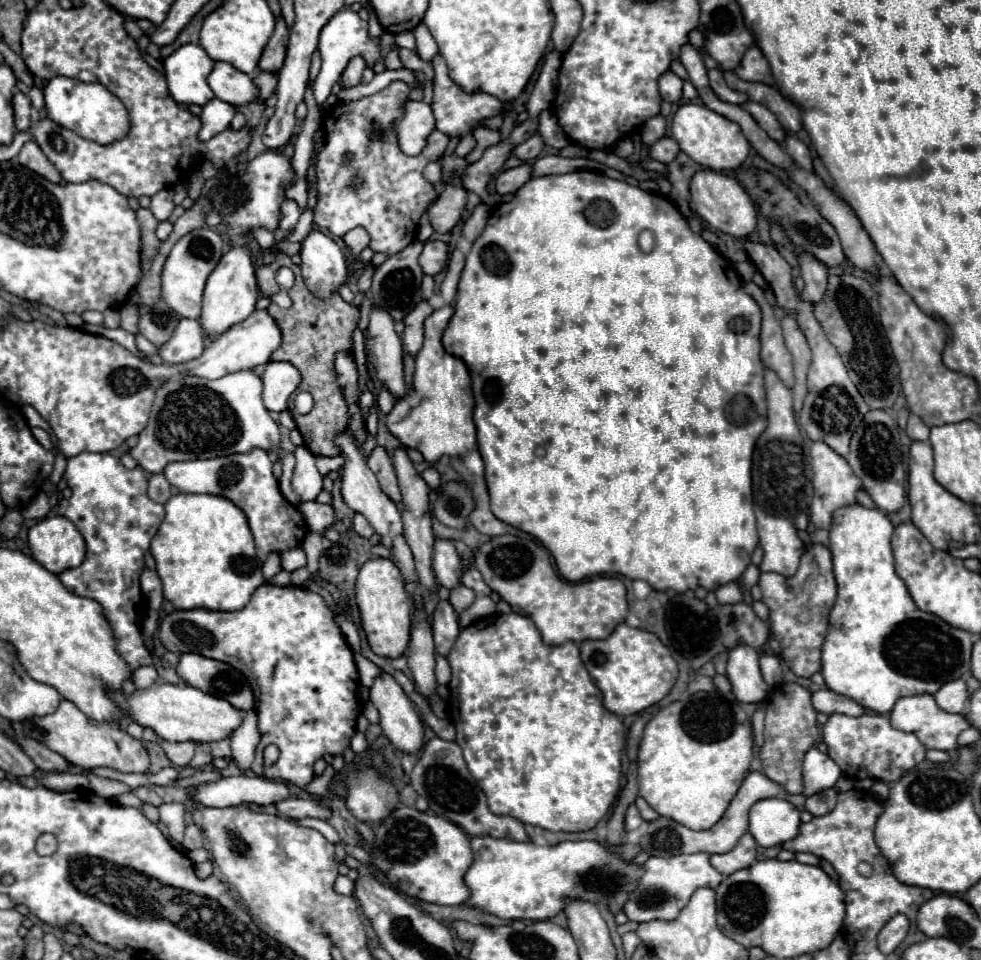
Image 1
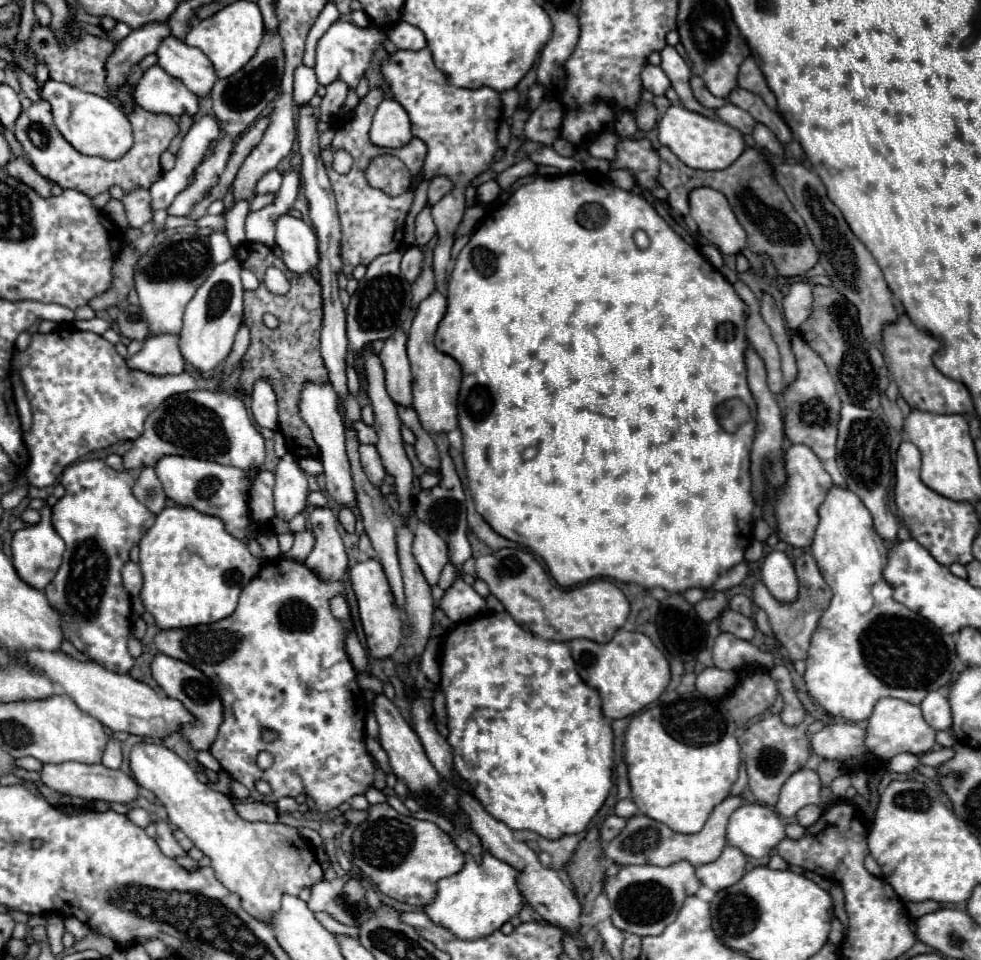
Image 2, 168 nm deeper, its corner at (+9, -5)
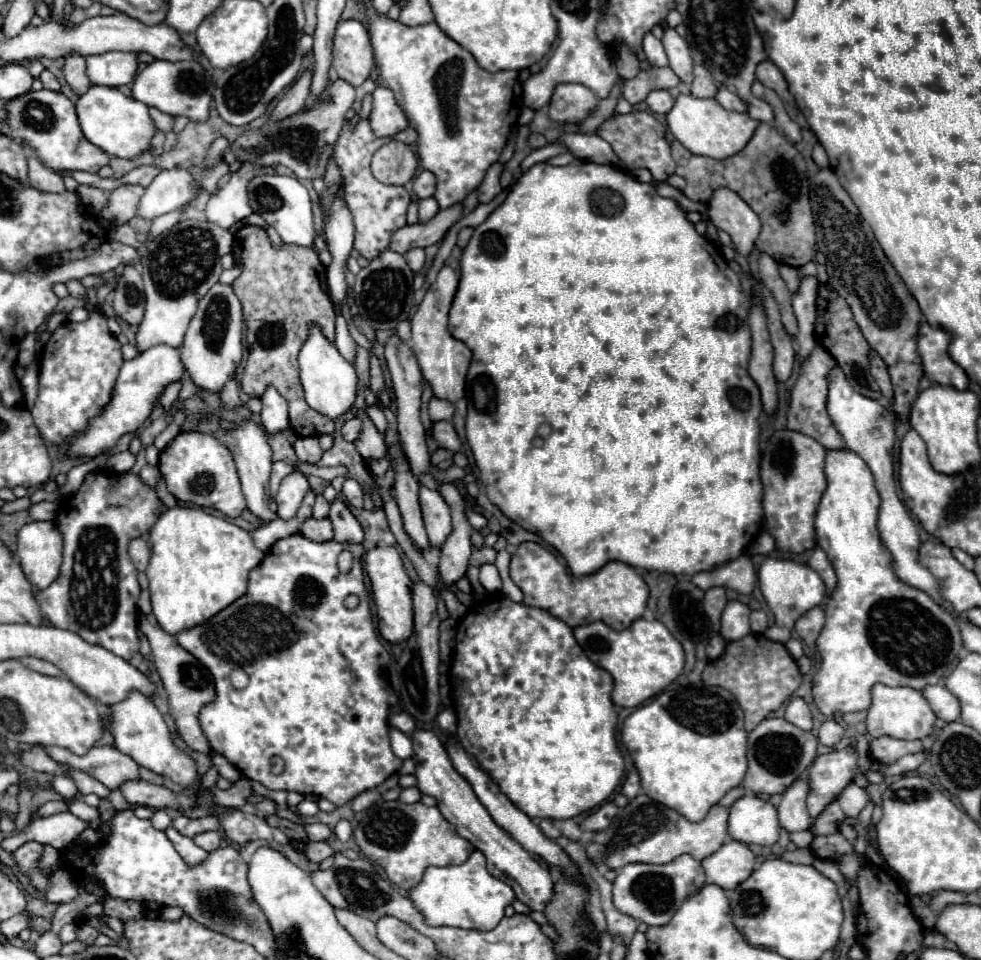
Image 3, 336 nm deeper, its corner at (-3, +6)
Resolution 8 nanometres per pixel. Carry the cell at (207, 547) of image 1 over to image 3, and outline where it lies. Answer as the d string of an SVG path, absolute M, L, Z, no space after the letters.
M175 506L167 508L149 532L149 546L151 546L151 560L149 560L149 592L151 592L151 606L157 618L157 624L167 630L167 634L179 634L193 626L203 624L231 602L241 598L247 592L247 574L263 560L263 552L253 544L251 534L241 530L239 526L231 524L225 518L217 518L203 508L189 508L189 506Z

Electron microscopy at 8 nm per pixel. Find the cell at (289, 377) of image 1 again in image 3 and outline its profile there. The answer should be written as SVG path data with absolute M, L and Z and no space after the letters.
M269 386L265 394L261 396L263 410L261 410L261 424L267 434L279 434L289 428L289 416L287 416L287 402L285 398Z

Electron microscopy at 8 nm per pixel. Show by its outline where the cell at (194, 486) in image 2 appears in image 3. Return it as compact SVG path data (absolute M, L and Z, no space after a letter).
M179 432L159 454L159 470L167 484L167 490L185 504L203 508L215 508L227 518L237 518L245 510L245 498L241 494L235 462L225 444L221 444L209 432Z

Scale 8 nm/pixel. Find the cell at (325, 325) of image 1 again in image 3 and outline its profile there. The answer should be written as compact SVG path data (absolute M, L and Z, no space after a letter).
M241 226L235 232L235 240L233 240L233 256L235 256L235 264L241 266L241 274L233 280L231 288L237 294L241 306L243 306L243 318L247 324L247 344L249 344L249 358L243 370L243 378L241 378L241 388L245 394L249 396L263 396L263 390L267 386L277 388L277 392L287 400L289 404L289 420L291 420L291 430L297 436L319 436L319 434L333 434L335 432L335 424L331 418L319 414L317 410L313 410L311 406L307 406L305 402L305 394L303 394L303 386L299 382L299 366L297 366L297 354L307 338L307 330L317 324L323 328L323 334L329 340L335 340L335 310L333 310L333 302L329 298L327 286L325 286L325 266L319 262L317 252L313 248L305 248L305 246L295 246L289 244L281 250L273 248L265 230L259 226Z

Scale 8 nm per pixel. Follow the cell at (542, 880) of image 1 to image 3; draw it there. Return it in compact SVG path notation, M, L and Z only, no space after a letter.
M473 852L459 866L429 866L417 886L409 890L409 900L423 914L427 926L455 926L493 930L505 916L505 906L515 900L515 892L503 880L491 876L485 868L485 856Z

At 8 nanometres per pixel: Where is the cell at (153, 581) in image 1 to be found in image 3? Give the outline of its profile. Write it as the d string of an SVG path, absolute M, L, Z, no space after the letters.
M133 538L129 542L129 556L131 556L131 562L135 564L135 568L143 572L147 568L151 550L149 550L149 546L147 546L147 542L143 538Z

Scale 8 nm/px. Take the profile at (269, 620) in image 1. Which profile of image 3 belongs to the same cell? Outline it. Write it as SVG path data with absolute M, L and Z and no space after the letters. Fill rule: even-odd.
M291 534L291 536L287 536L287 538L281 538L281 540L277 540L273 546L271 546L271 550L267 552L267 556L261 560L261 564L257 566L257 568L253 568L251 572L249 572L249 590L247 590L247 594L243 594L239 600L235 600L231 606L227 606L225 610L221 610L219 614L215 614L213 618L209 618L205 624L199 624L199 626L195 626L195 628L191 628L191 630L185 630L185 632L181 632L177 638L177 642L179 642L179 646L183 646L189 654L193 654L211 674L213 674L213 682L215 682L215 700L211 702L211 704L207 704L207 706L203 706L203 710L199 712L199 724L201 724L201 730L203 730L203 734L205 734L205 738L209 740L209 746L215 750L215 752L219 752L219 754L223 754L241 774L251 774L251 776L247 776L247 778L251 778L251 780L257 780L257 782L261 782L263 786L267 786L267 788L271 788L271 790L293 790L293 792L299 792L299 794L315 794L315 796L321 796L321 798L327 798L327 800L331 800L333 804L337 804L337 806L343 806L345 802L349 802L349 800L353 800L359 792L365 792L365 790L371 790L371 788L377 788L377 786L381 786L391 774L395 774L399 768L401 768L401 764L403 764L403 760L399 760L395 754L393 754L393 750L391 750L391 744L389 744L389 716L391 716L391 712L397 712L397 708L399 708L399 700L397 700L397 694L393 692L393 688L391 688L391 684L389 684L389 680L387 680L387 666L389 666L389 654L387 654L387 650L383 648L383 644L379 642L379 636L377 636L377 632L375 632L375 626L373 626L373 620L371 620L371 612L369 612L369 596L367 596L367 590L365 590L365 582L363 577L363 568L361 568L361 556L363 556L363 552L365 552L365 548L363 548L363 544L341 544L341 542L335 542L335 540L331 540L331 542L313 542L313 540L309 540L309 538L305 538L303 534ZM341 550L349 550L349 552L353 552L353 568L351 568L351 572L347 572L347 574L341 574L339 572L339 568L337 568L337 556L339 556L339 552ZM349 594L357 594L359 596L359 606L355 608L355 610L347 610L345 606L343 606L343 600L349 596ZM271 606L275 606L275 608L279 608L279 610L283 610L283 612L309 612L307 616L311 616L311 620L309 618L298 618L295 614L283 614L283 612L279 612L279 610L275 610L275 608L271 608ZM235 668L243 668L245 672L247 672L247 676L249 676L249 684L243 688L243 690L237 690L237 688L233 688L233 684L231 684L231 680L229 680L229 674L231 674L231 670L235 670ZM271 756L281 756L283 760L285 760L285 772L283 774L279 774L279 776L275 776L271 770L269 770L269 760L271 760Z

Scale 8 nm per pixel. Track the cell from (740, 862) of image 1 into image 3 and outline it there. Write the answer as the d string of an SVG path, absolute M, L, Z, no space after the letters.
M743 842L723 844L715 854L701 860L705 870L705 882L717 884L723 890L735 890L745 882L755 866L755 854Z

